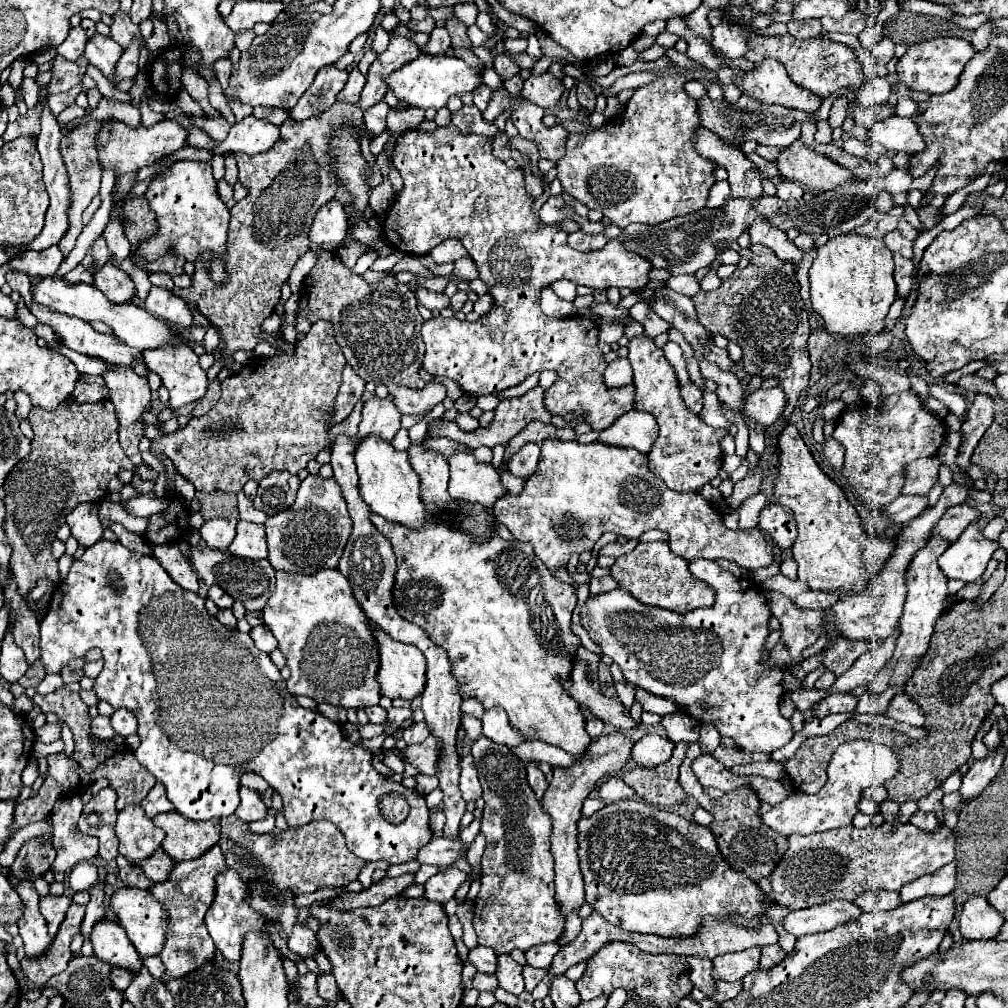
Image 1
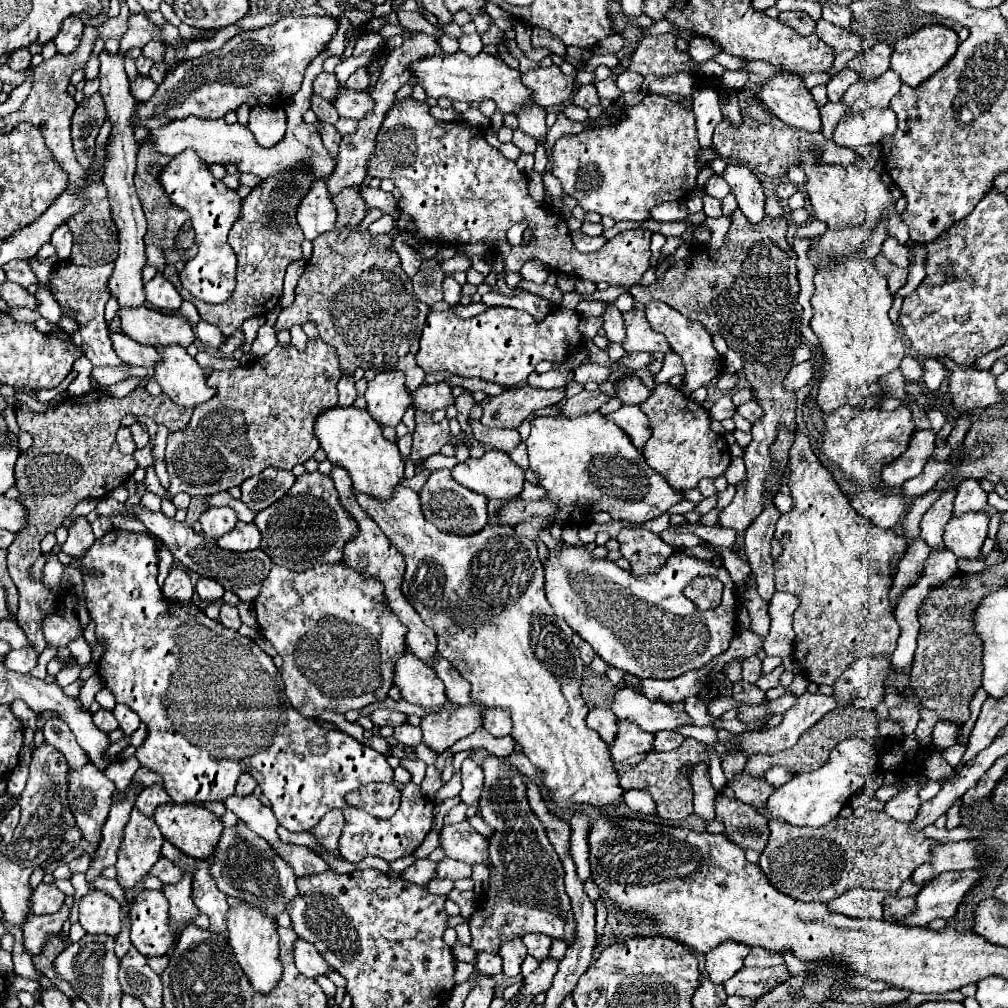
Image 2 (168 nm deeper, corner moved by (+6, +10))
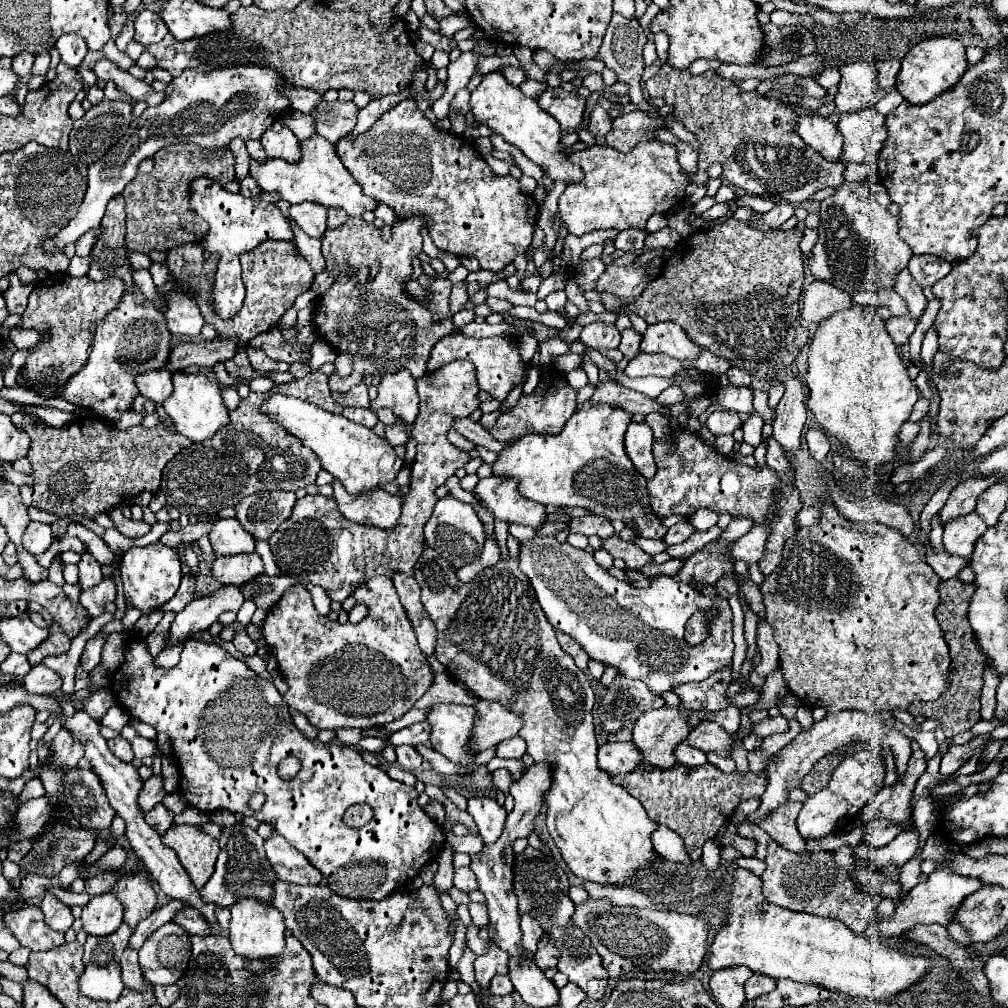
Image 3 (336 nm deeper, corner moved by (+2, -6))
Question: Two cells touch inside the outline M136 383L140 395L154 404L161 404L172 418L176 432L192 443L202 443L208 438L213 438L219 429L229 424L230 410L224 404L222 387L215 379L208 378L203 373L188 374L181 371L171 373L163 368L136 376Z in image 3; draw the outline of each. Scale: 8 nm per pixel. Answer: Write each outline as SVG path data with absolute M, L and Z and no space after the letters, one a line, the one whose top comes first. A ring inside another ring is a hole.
M166 368L144 372L136 376L136 383L140 395L148 398L154 404L163 405L163 401L167 400L174 391L172 373Z
M176 371L172 373L174 391L167 400L163 401L165 412L172 418L176 432L185 436L192 443L202 443L208 438L213 438L219 429L229 424L230 416L224 404L222 387L213 378L208 378L203 373L188 374Z

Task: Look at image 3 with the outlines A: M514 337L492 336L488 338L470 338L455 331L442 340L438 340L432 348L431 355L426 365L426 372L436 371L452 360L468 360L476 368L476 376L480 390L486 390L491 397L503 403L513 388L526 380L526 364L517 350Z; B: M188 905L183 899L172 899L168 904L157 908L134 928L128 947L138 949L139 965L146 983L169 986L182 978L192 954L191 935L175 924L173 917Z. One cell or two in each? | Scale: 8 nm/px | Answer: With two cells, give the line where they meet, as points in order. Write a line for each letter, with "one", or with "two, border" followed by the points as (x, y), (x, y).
A: one
B: two, border (171, 921), (159, 927), (138, 949)

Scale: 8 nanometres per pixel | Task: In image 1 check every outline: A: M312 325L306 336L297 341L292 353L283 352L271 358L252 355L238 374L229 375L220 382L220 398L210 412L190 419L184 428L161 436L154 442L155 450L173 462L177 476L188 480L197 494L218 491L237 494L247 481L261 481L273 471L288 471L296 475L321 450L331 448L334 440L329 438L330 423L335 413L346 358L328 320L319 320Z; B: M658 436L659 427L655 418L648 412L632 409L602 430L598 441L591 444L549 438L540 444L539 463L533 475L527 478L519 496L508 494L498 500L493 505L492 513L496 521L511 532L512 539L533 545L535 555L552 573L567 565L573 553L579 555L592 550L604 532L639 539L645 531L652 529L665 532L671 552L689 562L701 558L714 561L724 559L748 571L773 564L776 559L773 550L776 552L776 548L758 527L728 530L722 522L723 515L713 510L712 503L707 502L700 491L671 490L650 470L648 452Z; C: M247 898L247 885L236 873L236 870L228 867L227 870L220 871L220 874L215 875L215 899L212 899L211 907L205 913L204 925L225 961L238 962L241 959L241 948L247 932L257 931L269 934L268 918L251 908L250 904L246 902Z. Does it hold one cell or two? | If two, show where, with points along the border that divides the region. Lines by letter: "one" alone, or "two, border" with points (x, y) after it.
A: one
B: two, border (598, 441), (633, 447), (647, 455)
C: one

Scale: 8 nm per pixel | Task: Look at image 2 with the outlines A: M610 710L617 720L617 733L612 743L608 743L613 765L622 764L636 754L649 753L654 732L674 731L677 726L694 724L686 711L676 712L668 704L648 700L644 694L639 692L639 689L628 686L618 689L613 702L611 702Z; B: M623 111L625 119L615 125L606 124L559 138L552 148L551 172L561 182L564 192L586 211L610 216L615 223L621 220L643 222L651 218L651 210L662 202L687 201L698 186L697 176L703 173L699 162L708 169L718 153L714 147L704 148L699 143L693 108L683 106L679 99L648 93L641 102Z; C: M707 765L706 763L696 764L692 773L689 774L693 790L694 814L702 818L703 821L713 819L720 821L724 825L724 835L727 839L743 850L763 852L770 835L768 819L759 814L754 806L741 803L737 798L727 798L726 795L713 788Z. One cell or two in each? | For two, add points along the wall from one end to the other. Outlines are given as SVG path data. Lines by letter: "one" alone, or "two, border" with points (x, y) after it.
A: two, border (617, 721), (630, 720), (652, 733)
B: one
C: two, border (718, 792), (713, 803), (713, 811), (716, 818)

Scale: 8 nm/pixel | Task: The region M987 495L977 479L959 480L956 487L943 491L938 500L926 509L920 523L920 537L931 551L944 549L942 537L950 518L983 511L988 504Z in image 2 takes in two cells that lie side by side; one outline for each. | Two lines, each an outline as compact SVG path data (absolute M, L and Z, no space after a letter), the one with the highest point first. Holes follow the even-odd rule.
M977 479L959 480L953 499L952 517L963 516L968 512L983 511L988 504L987 495Z
M956 487L943 491L934 501L934 504L926 509L920 523L920 537L931 548L931 551L944 549L943 534L945 525L952 517L953 499L956 494Z

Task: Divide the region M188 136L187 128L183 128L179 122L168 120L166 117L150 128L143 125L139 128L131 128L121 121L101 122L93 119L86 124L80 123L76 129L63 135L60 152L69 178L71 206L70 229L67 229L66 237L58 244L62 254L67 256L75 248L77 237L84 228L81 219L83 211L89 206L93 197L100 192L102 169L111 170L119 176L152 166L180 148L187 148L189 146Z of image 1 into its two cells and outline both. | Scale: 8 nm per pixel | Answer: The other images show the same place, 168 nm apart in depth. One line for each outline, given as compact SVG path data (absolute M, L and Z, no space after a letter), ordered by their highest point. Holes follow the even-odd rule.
M166 117L150 128L143 125L139 128L131 128L131 126L116 120L103 121L97 143L101 167L111 170L117 176L138 171L156 164L157 161L163 161L180 148L187 148L189 146L188 136L187 128L183 128L179 122L168 120Z
M93 119L89 120L86 124L80 123L76 129L65 136L63 135L60 142L60 152L67 169L69 189L71 191L71 206L69 211L70 229L67 229L66 237L61 239L58 244L64 256L70 254L71 250L75 248L77 237L84 228L81 219L83 211L89 206L93 197L100 192L102 167L97 150L97 143L101 128L102 122L100 120Z

